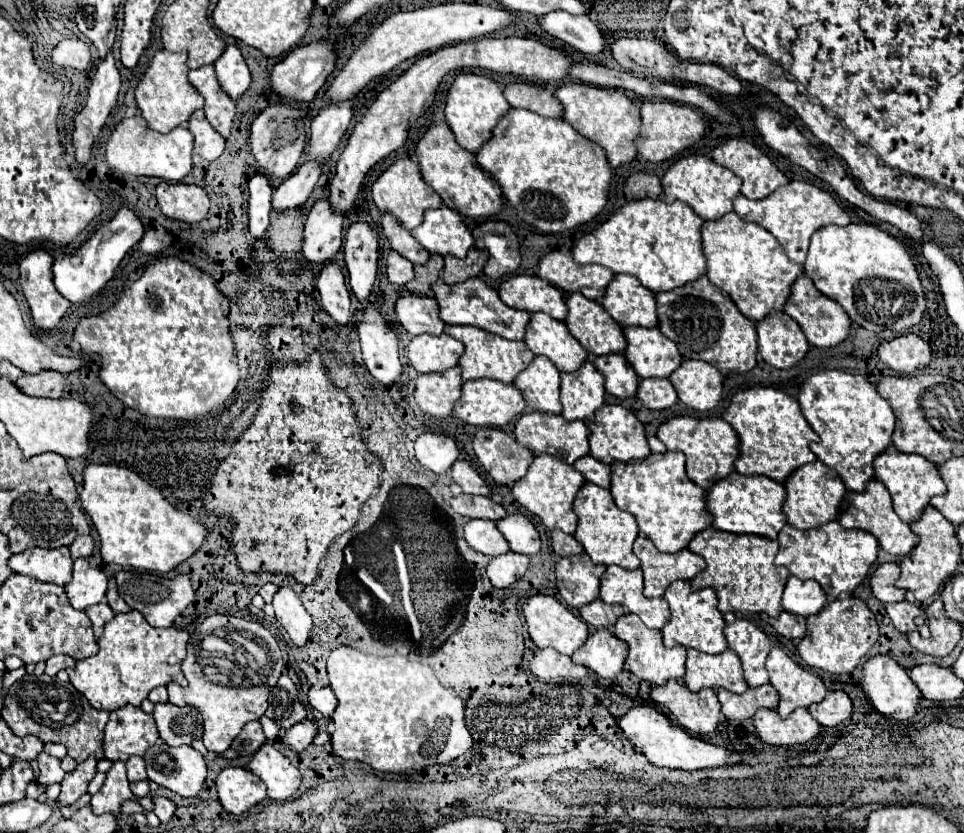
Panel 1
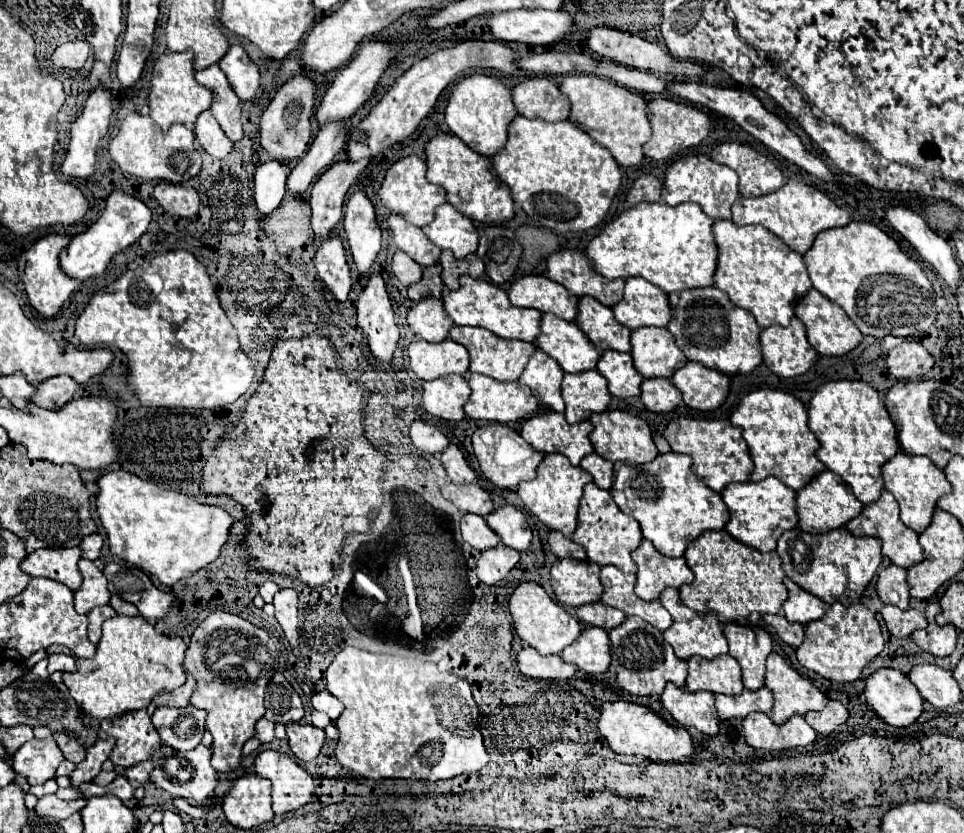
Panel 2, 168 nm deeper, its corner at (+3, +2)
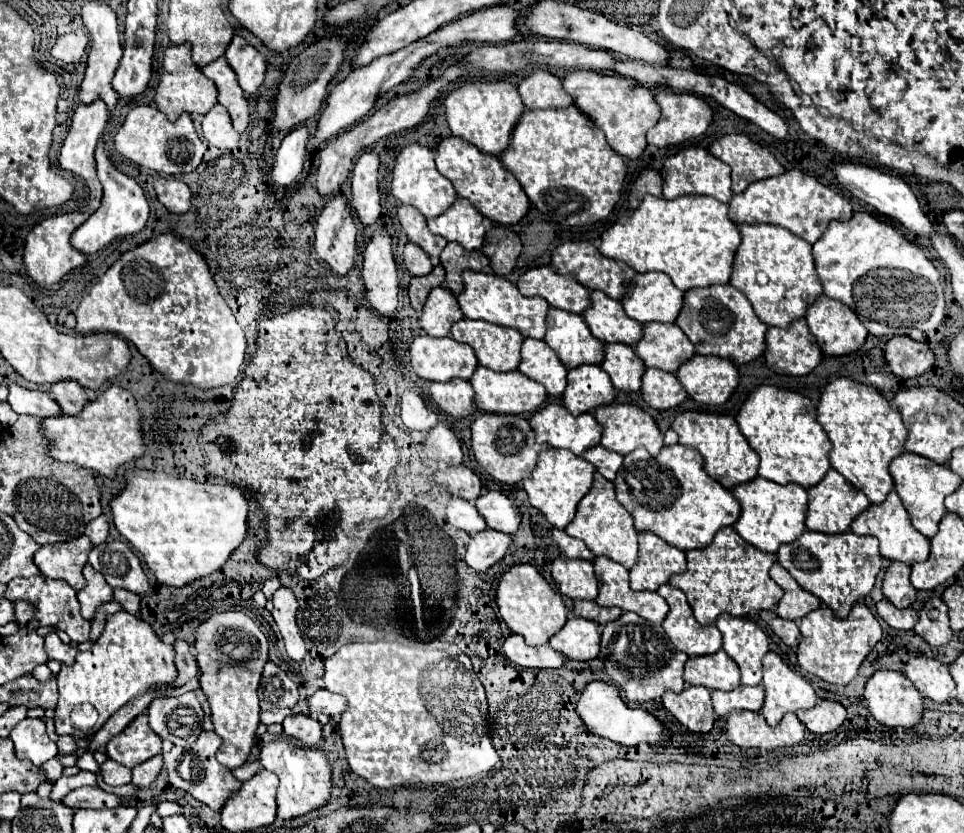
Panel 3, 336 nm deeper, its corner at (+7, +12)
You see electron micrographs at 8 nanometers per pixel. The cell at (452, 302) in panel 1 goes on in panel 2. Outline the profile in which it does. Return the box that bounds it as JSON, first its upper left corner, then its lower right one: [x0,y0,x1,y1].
[444,275,542,343]

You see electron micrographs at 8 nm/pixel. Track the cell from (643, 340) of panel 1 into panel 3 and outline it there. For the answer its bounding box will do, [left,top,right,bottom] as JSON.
[634,323,694,373]

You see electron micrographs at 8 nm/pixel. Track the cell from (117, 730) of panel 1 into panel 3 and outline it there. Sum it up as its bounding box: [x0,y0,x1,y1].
[106,713,162,767]

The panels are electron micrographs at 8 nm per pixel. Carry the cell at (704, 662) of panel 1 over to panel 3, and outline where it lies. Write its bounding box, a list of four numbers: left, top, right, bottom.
[684,649,740,691]

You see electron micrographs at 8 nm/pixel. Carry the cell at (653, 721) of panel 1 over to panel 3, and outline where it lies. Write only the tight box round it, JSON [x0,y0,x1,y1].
[576,681,666,747]

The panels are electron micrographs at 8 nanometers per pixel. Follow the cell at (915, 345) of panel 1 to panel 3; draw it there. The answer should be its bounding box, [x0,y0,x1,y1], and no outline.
[884,335,934,379]

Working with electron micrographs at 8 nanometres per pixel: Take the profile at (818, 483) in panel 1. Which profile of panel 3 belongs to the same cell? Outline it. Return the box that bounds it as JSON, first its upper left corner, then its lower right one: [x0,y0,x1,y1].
[806,469,870,533]

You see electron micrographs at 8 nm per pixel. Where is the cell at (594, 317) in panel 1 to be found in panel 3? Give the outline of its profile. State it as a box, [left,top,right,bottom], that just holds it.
[582,291,642,345]

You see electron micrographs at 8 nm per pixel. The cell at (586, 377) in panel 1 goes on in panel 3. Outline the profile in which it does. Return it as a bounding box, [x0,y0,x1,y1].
[562,365,616,415]

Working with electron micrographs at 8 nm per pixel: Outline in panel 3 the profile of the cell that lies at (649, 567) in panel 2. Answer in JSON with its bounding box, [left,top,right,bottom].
[630,533,686,591]

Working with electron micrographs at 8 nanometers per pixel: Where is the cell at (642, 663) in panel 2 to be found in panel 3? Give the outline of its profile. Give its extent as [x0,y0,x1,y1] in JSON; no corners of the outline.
[602,611,688,701]

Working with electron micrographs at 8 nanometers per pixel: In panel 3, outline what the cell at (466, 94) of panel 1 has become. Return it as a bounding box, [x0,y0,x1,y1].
[444,81,524,155]

